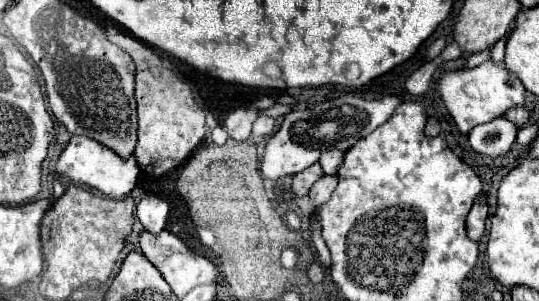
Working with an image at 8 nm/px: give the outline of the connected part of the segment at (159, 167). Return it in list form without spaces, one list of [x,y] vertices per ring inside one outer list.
[[[110,33],[108,39],[130,53],[136,63],[136,103],[138,103],[138,143],[134,149],[142,171],[164,175],[184,163],[204,139],[204,111],[194,101],[190,87],[166,69],[160,57],[140,39],[126,33]]]

